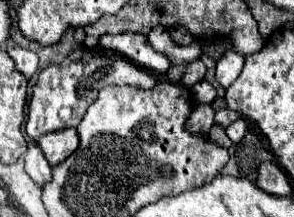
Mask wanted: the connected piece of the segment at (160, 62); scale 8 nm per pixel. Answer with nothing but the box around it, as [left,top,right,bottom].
[100,32,172,76]

